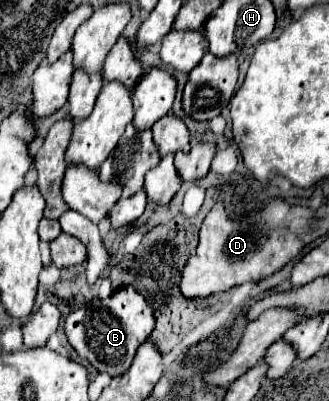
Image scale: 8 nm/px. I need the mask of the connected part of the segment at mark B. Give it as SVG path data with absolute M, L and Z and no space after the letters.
M126 287L116 291L108 299L94 299L90 305L70 313L64 329L68 341L82 359L86 359L98 371L106 371L112 377L120 377L130 367L136 349L154 331L154 315L146 299L140 293L136 293L134 287Z

